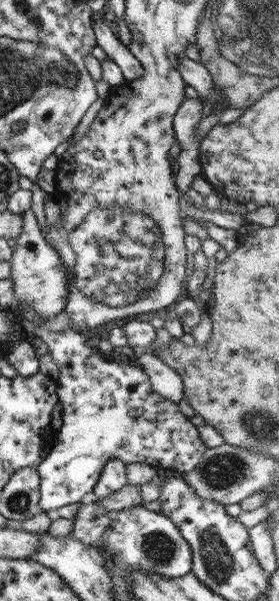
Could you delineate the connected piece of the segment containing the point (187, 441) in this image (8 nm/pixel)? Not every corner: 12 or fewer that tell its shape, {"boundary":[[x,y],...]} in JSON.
{"boundary":[[19,317],[60,372],[40,512],[79,503],[110,458],[180,476],[207,448],[134,361]]}

